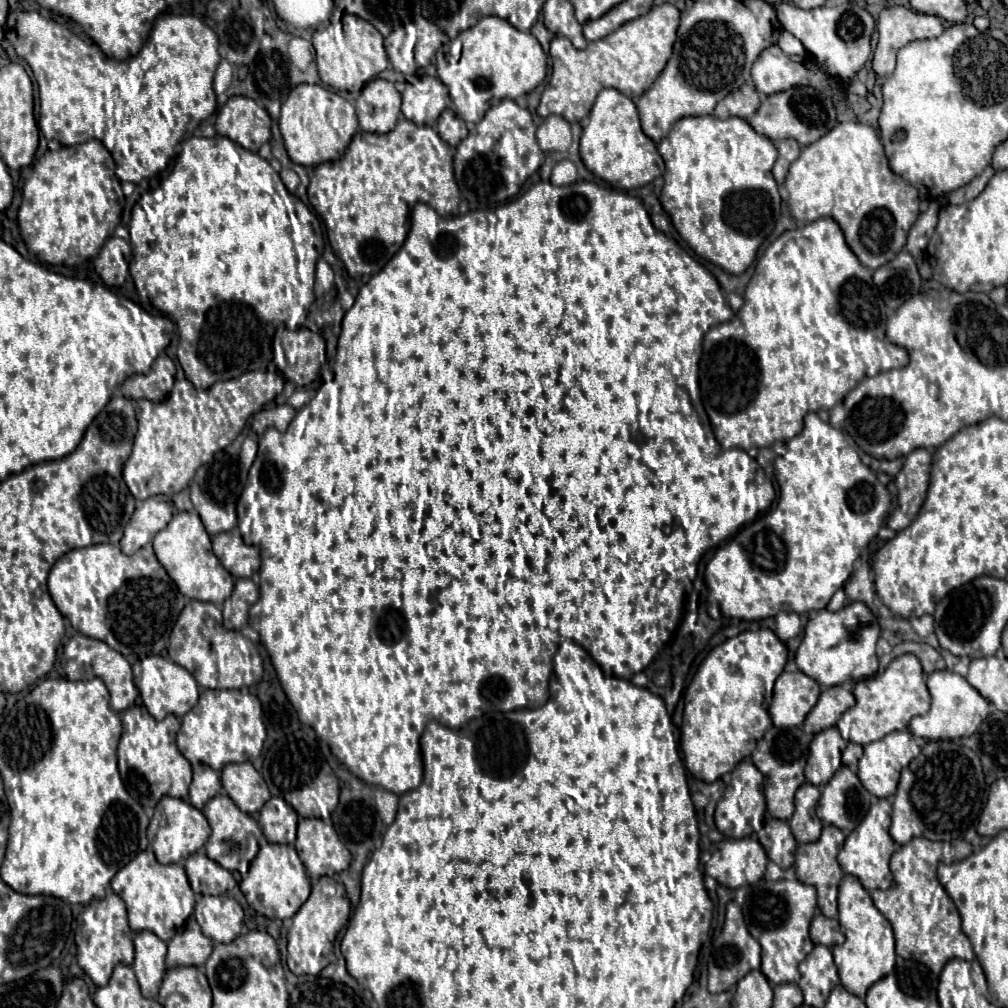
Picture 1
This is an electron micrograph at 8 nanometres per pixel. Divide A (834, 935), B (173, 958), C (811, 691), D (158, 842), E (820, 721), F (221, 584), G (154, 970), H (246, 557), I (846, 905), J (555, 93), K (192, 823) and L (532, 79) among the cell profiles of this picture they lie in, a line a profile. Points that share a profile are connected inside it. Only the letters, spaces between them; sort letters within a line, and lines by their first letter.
A
B
C
D K
E
F
G
H
I
J
L

